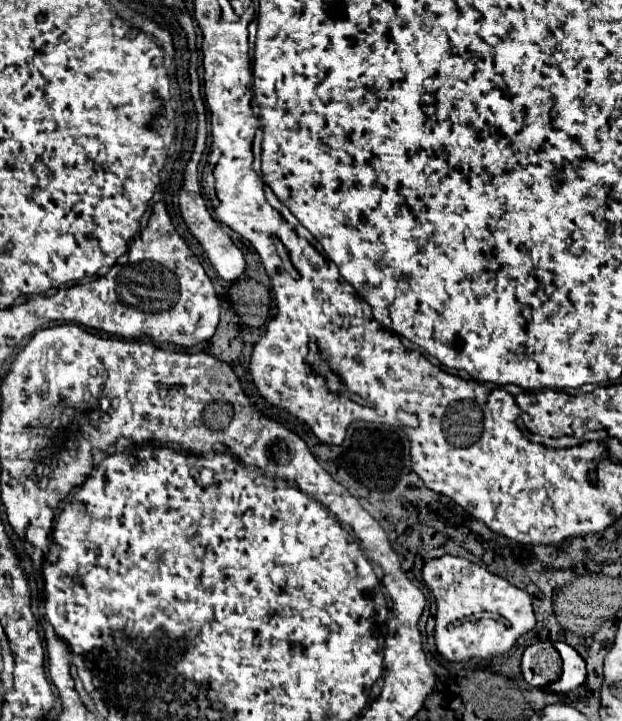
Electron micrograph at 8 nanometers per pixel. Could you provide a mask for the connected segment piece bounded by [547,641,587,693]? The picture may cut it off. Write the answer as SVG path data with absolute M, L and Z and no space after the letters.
M555 641L553 647L559 651L561 655L561 661L563 661L563 671L561 671L561 677L553 683L547 683L547 689L551 691L557 691L557 693L567 693L567 691L573 691L577 689L581 683L585 683L585 677L587 677L587 671L585 671L585 661L581 659L581 655L569 647L567 643L563 641Z

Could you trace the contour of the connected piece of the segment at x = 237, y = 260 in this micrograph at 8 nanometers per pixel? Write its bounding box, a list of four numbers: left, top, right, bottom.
[179,137,245,281]

